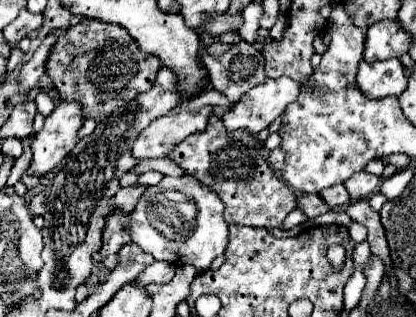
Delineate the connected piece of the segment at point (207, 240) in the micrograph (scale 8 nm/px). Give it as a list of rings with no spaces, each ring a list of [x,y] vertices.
[[[191,175],[163,177],[159,185],[147,187],[131,217],[131,239],[157,261],[173,265],[193,265],[207,271],[211,261],[223,255],[227,247],[227,223],[223,219],[223,201],[207,185]]]

